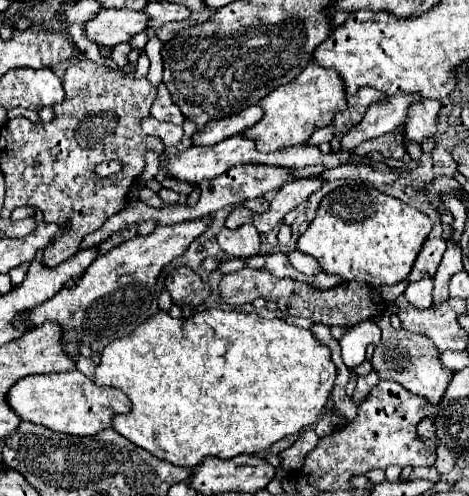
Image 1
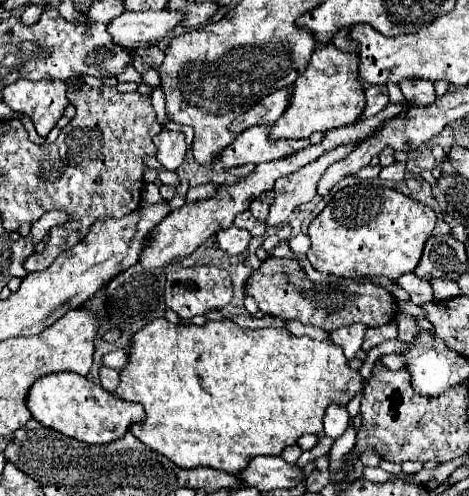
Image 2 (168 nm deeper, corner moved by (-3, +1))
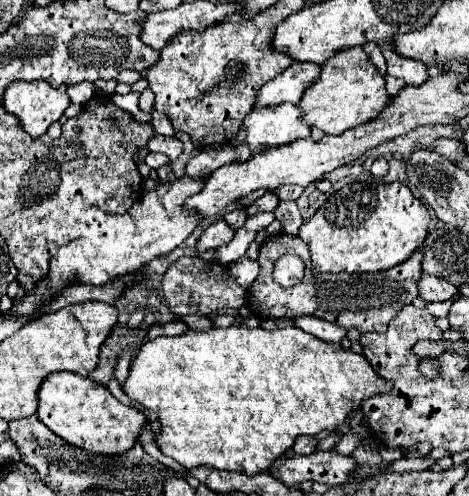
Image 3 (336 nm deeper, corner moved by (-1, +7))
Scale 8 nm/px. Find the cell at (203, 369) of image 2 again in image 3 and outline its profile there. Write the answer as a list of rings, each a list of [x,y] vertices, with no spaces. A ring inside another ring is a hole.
[[[246,325],[228,327],[228,329],[212,327],[210,331],[188,329],[184,335],[178,335],[178,337],[156,337],[156,339],[148,341],[148,343],[144,343],[140,347],[136,359],[130,365],[130,375],[128,375],[126,383],[122,385],[124,393],[132,401],[136,401],[142,407],[146,407],[148,411],[156,413],[156,417],[160,421],[160,433],[154,437],[154,441],[156,441],[158,449],[164,455],[176,459],[184,469],[194,469],[194,467],[200,467],[200,465],[210,465],[210,467],[216,467],[216,469],[240,471],[240,473],[246,473],[246,475],[256,475],[256,473],[266,471],[276,457],[280,457],[284,451],[288,451],[294,445],[298,435],[316,435],[322,429],[328,429],[328,431],[340,429],[340,433],[346,433],[348,427],[346,427],[344,421],[346,421],[348,413],[358,409],[360,401],[372,397],[374,393],[386,393],[386,391],[390,391],[390,387],[392,385],[388,381],[384,381],[382,377],[378,377],[374,373],[372,365],[362,355],[358,355],[358,353],[354,353],[350,349],[344,349],[340,343],[320,341],[318,337],[312,337],[310,333],[304,333],[302,329],[296,329],[296,327],[284,327],[284,329],[268,331],[268,329],[262,329],[262,327],[248,329]]]

